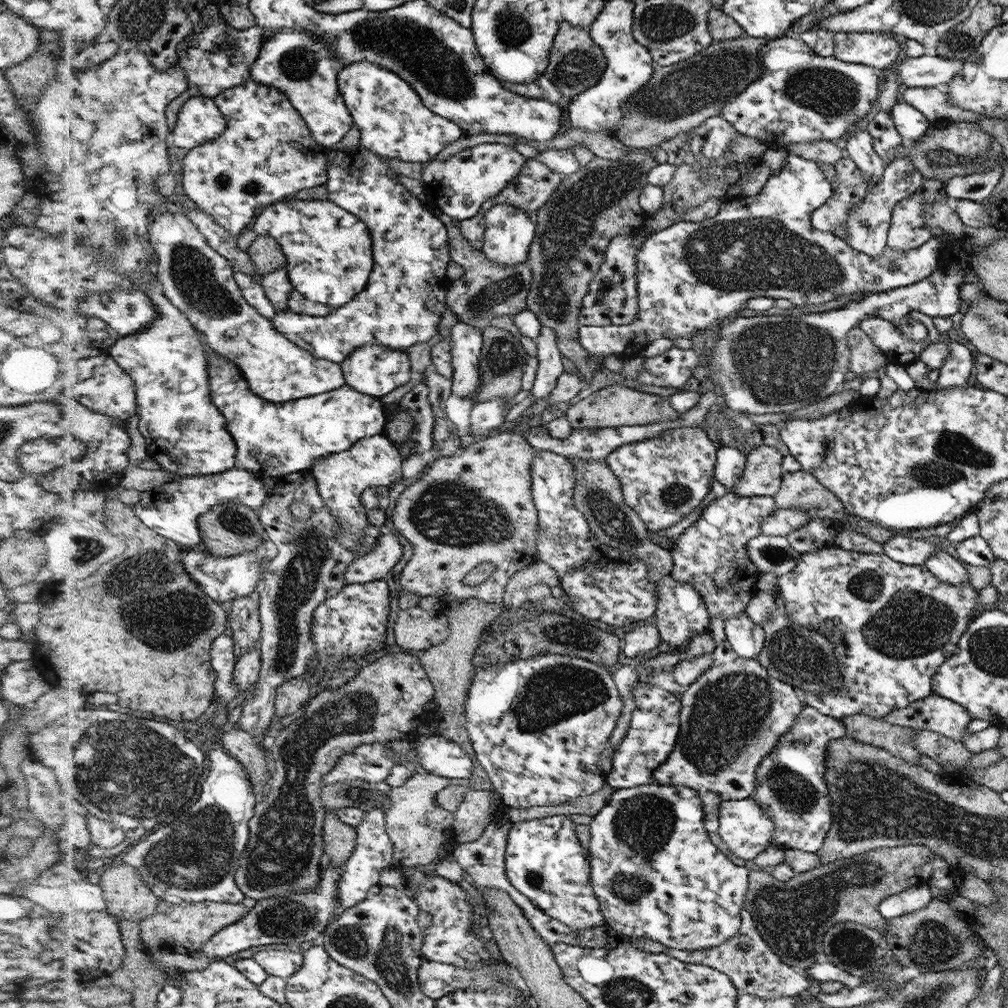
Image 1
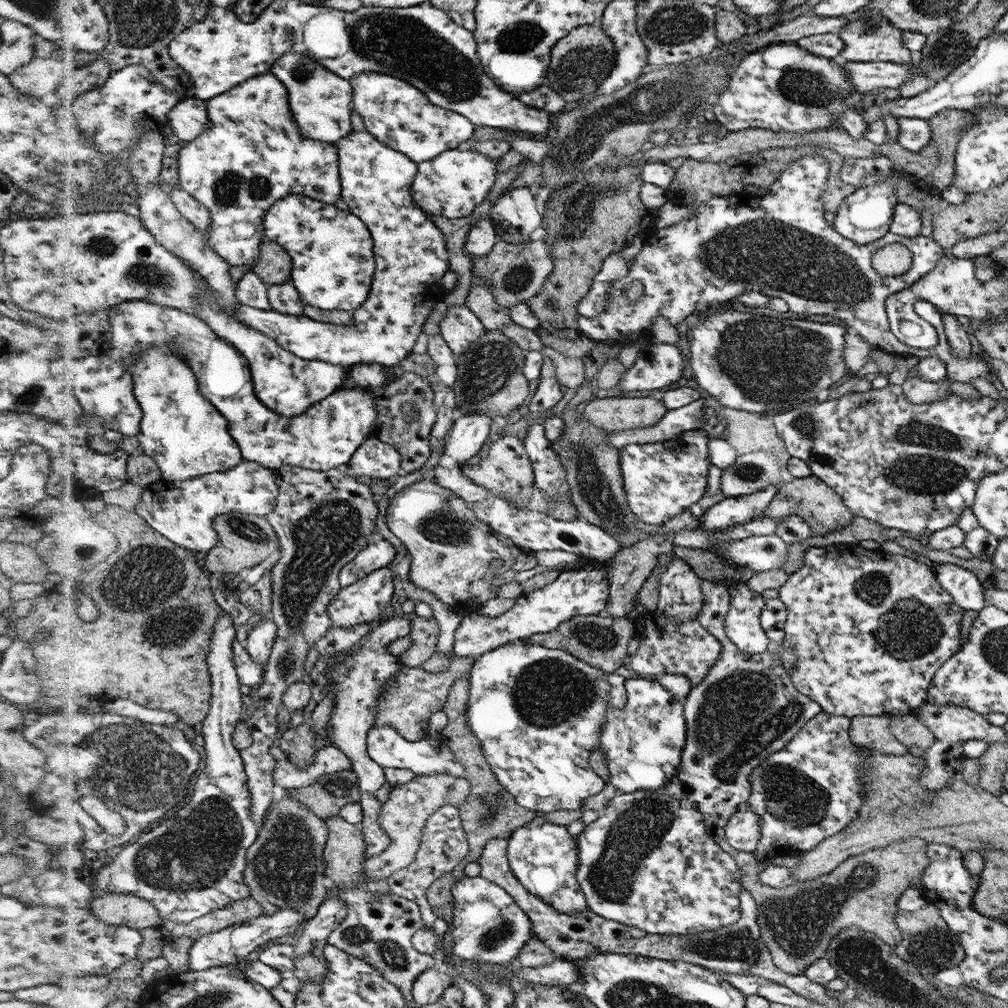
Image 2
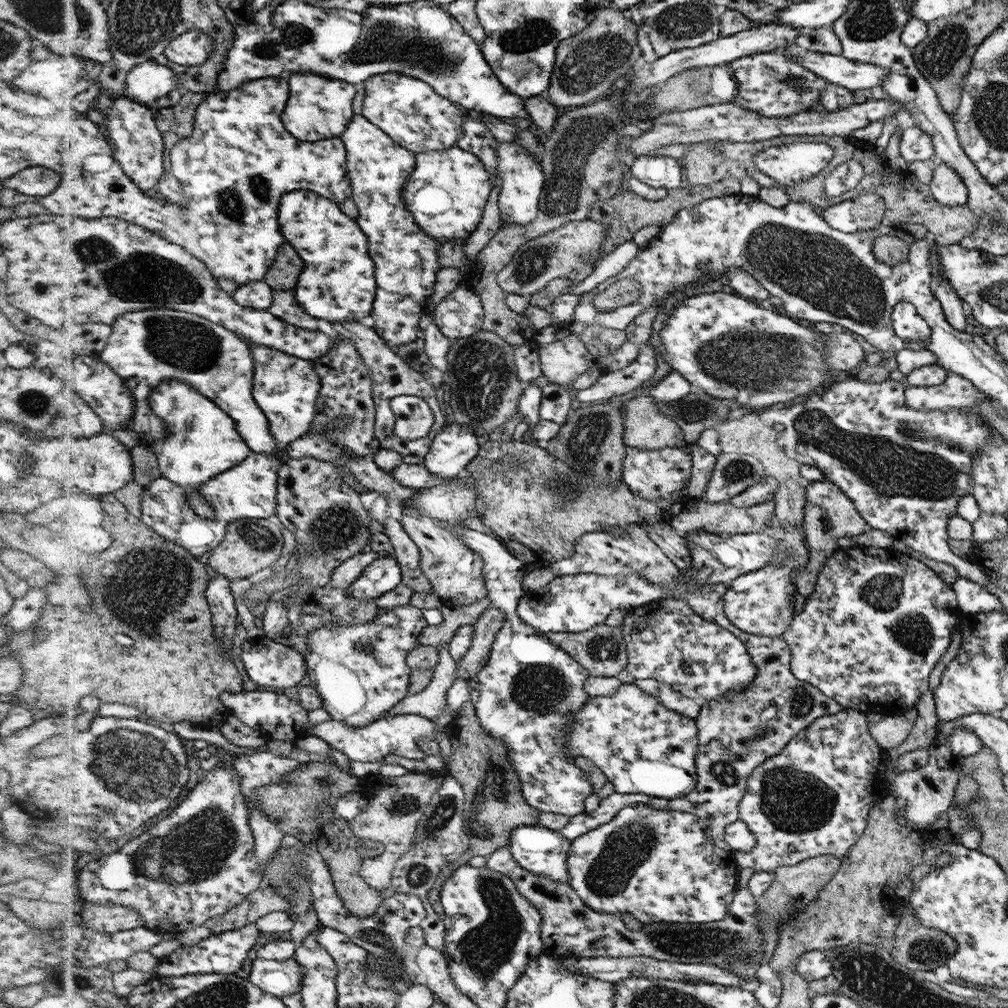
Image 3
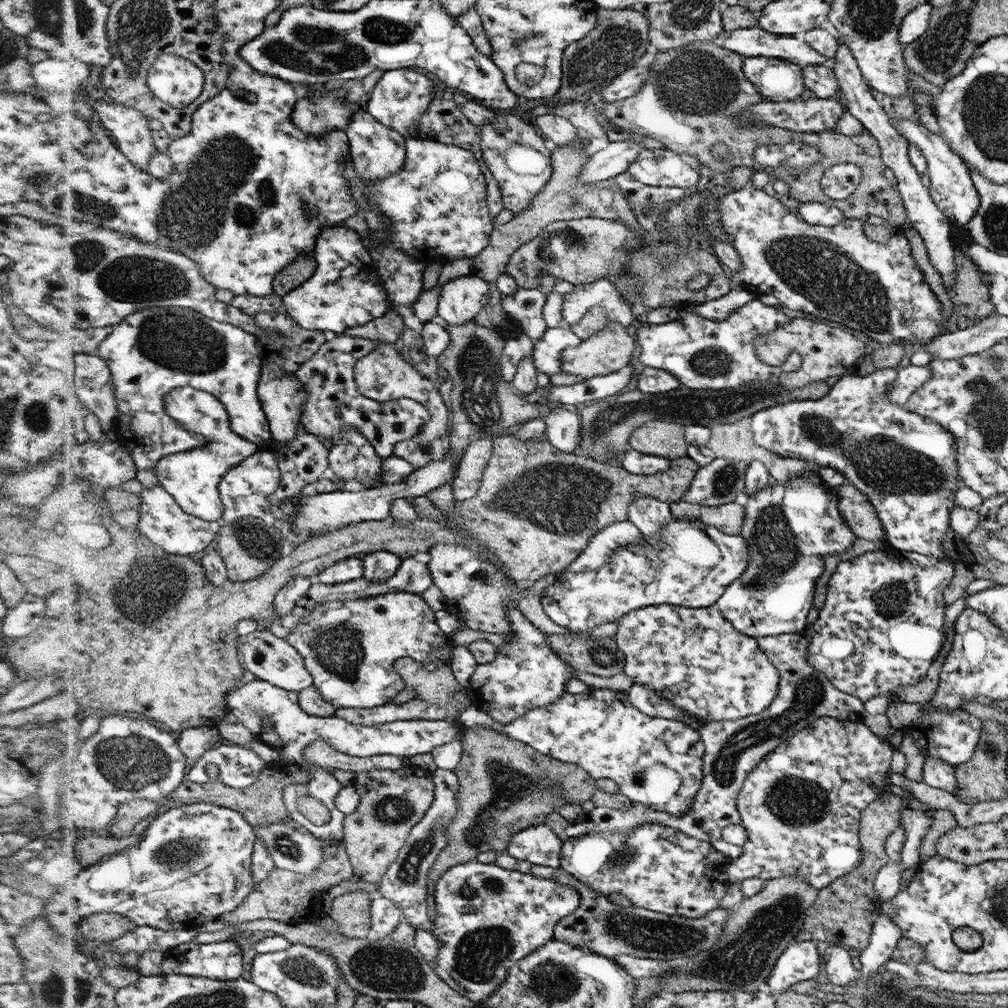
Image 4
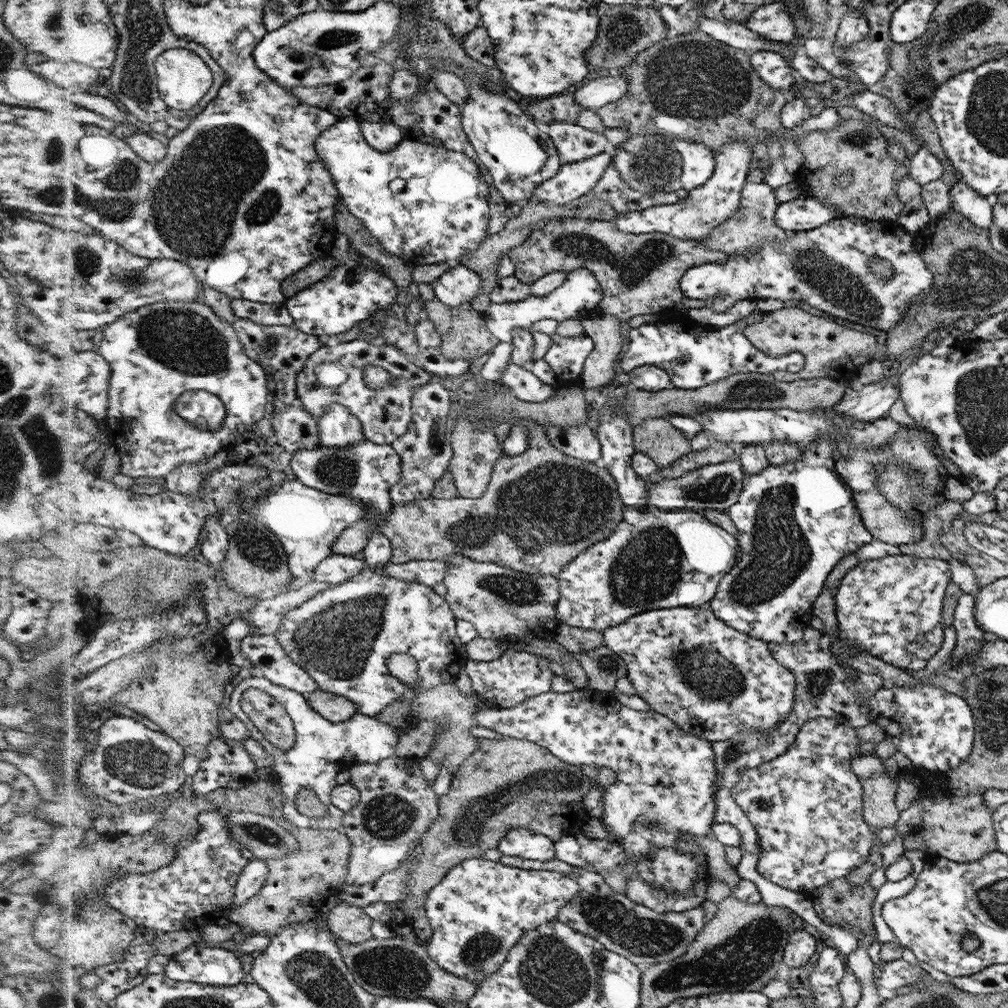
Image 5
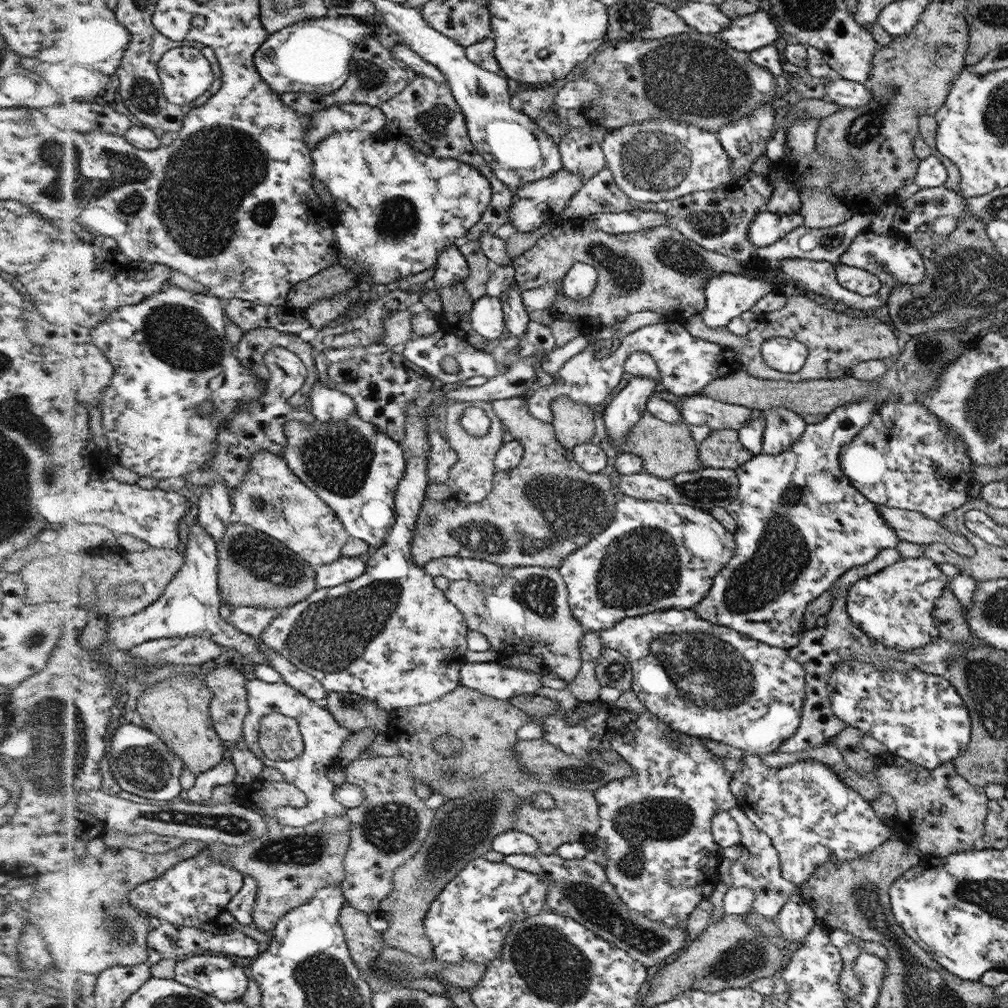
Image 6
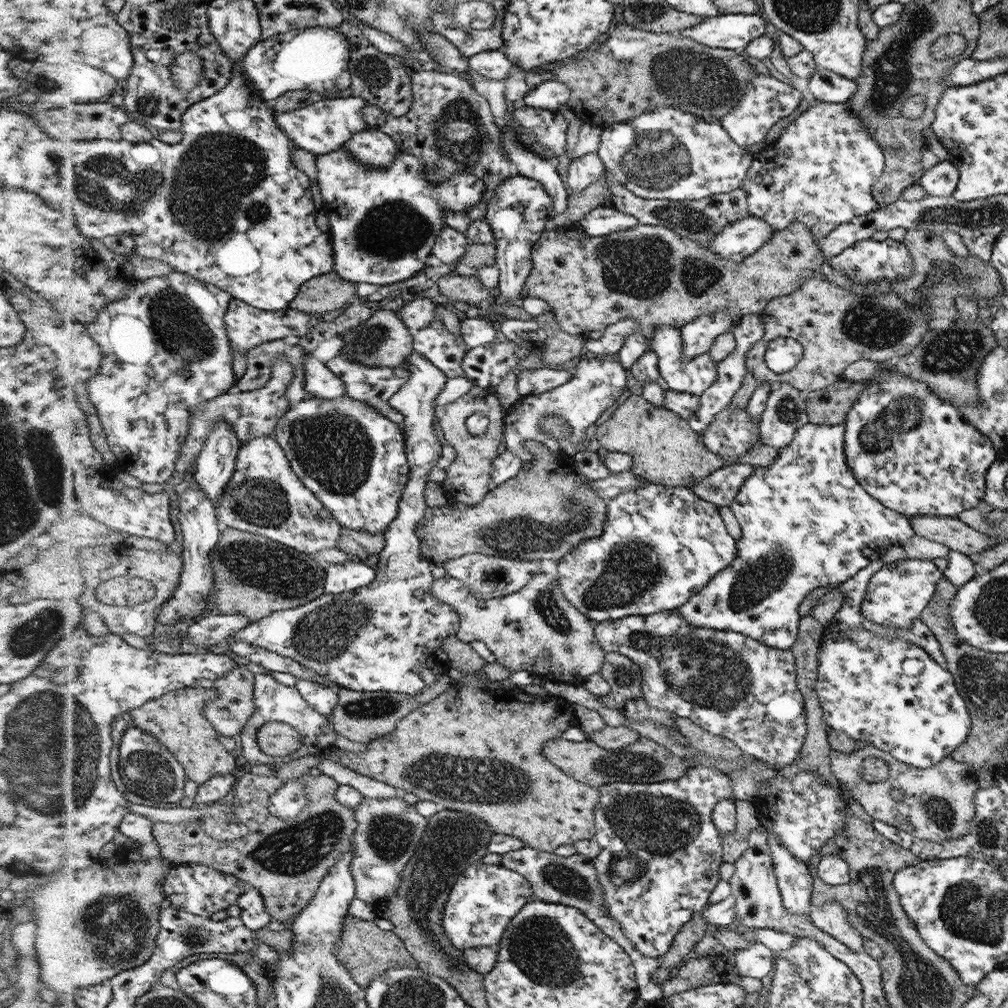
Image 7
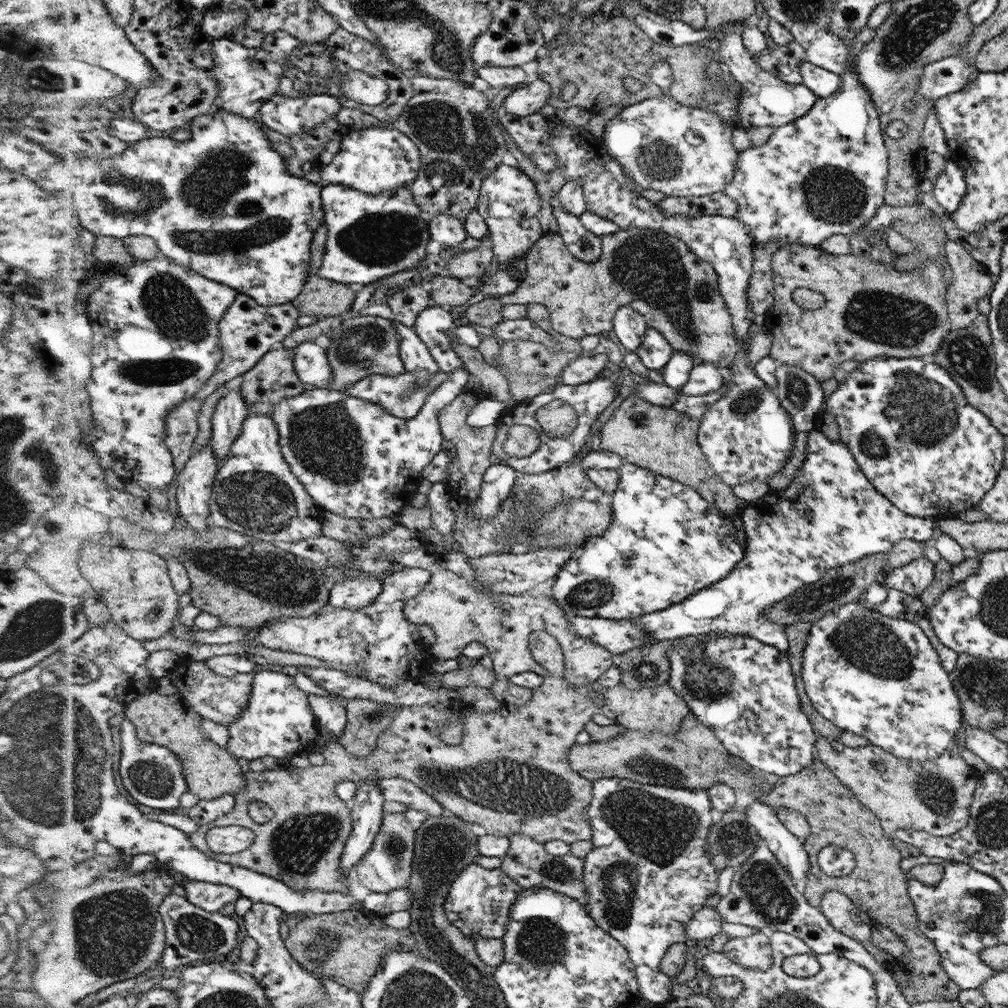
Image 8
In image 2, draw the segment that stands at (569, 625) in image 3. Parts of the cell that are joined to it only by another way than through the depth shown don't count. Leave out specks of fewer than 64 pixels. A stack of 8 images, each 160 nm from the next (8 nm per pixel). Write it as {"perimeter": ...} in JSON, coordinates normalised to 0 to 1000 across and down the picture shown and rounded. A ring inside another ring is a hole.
{"perimeter":[[[591,559],[582,563],[562,565],[555,568],[550,577],[526,588],[518,588],[507,605],[492,613],[484,611],[460,611],[450,627],[449,650],[473,653],[500,642],[512,634],[523,634],[529,630],[552,625],[556,619],[571,611],[593,611],[601,605],[604,593],[605,569],[599,561]]]}

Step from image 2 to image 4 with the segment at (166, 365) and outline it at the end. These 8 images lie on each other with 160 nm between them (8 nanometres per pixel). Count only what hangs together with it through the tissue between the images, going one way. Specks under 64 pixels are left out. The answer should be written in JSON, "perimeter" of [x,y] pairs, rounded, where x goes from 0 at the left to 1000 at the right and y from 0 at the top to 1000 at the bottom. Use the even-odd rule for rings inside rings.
{"perimeter":[[[192,384],[174,385],[166,393],[165,406],[183,425],[205,433],[207,439],[192,446],[164,452],[155,463],[160,481],[173,491],[187,510],[210,518],[220,516],[223,513],[223,498],[219,491],[219,479],[225,469],[258,446],[257,440],[232,427],[225,402],[209,389]]]}

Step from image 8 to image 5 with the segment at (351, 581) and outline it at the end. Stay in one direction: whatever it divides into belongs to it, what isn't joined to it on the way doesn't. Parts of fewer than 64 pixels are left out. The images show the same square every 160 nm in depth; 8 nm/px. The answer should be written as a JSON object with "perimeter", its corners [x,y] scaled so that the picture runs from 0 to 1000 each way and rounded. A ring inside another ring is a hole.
{"perimeter":[[[327,551],[312,565],[312,575],[327,578],[329,581],[347,575],[362,565],[362,556],[341,551]]]}

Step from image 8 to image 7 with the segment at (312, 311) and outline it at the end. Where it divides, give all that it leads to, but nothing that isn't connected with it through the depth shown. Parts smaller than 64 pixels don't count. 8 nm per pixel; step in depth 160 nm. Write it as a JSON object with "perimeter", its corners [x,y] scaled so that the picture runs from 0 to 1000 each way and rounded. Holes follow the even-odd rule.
{"perimeter":[[[328,269],[302,282],[289,305],[308,312],[341,307],[354,294],[353,284],[353,281],[345,280]]]}

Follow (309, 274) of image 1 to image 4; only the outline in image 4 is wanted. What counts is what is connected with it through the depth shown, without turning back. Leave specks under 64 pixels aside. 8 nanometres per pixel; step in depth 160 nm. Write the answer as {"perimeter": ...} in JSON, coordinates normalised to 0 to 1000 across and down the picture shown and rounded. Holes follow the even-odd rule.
{"perimeter":[[[338,221],[319,225],[310,253],[316,264],[313,266],[313,273],[305,282],[296,285],[292,290],[283,294],[284,310],[290,313],[299,324],[318,327],[319,329],[329,327],[329,329],[339,331],[346,325],[367,320],[369,317],[375,316],[376,313],[384,312],[387,308],[388,300],[384,297],[384,290],[381,288],[381,281],[379,281],[377,273],[375,273],[372,259],[369,258],[366,249],[359,241],[357,233],[351,227],[347,227]]]}

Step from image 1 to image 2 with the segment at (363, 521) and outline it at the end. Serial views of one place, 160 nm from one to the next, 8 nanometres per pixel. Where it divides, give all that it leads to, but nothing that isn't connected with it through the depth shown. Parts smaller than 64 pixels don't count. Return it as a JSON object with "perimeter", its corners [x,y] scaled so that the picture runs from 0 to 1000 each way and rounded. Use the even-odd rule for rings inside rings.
{"perimeter":[[[371,433],[364,435],[341,461],[345,472],[368,472],[370,476],[394,474],[398,462],[395,446]]]}

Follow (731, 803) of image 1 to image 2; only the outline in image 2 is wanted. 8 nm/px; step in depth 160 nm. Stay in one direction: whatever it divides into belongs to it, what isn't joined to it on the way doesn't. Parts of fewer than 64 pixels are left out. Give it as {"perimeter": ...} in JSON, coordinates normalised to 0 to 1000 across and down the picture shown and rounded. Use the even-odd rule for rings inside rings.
{"perimeter":[[[742,798],[734,799],[733,804],[722,813],[719,828],[722,837],[731,844],[748,846],[755,833],[754,810],[742,802]]]}

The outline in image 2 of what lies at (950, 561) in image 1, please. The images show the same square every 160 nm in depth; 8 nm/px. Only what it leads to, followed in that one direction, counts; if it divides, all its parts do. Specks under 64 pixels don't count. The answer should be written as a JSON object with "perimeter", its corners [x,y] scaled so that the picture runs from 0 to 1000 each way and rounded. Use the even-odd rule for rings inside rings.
{"perimeter":[[[928,559],[926,564],[932,578],[956,605],[972,607],[979,602],[973,577],[964,566],[942,559]]]}

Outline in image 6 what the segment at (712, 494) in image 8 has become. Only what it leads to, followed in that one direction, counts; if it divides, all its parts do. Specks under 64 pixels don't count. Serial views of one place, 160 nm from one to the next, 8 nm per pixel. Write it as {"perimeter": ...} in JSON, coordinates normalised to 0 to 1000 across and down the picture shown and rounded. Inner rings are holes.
{"perimeter":[[[563,394],[547,398],[546,408],[550,412],[547,420],[551,434],[559,439],[560,444],[565,446],[585,438],[589,433],[589,409],[583,404]],[[643,409],[624,427],[617,440],[617,448],[637,453],[639,468],[656,475],[698,464],[693,455],[693,441],[686,432],[686,424],[679,418],[676,421],[659,419]]]}

